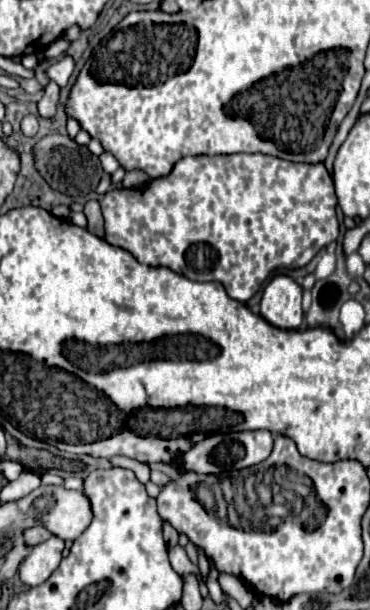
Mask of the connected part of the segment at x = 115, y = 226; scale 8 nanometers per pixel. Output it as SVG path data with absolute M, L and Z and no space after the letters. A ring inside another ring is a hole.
M221 154L221 156L185 156L181 158L173 170L163 176L163 178L155 178L151 180L147 186L143 188L113 188L105 194L105 198L101 200L101 210L103 210L103 218L105 218L105 240L113 246L119 246L127 252L131 252L135 256L137 262L145 264L145 266L165 266L189 280L195 282L207 282L207 280L215 280L221 282L227 290L227 294L233 300L239 302L247 302L265 282L265 278L279 268L299 268L305 266L321 248L325 248L327 244L331 244L333 240L337 240L339 236L339 222L337 222L337 196L333 190L333 178L327 172L325 164L303 164L303 162L289 162L277 156L267 156L267 154Z

